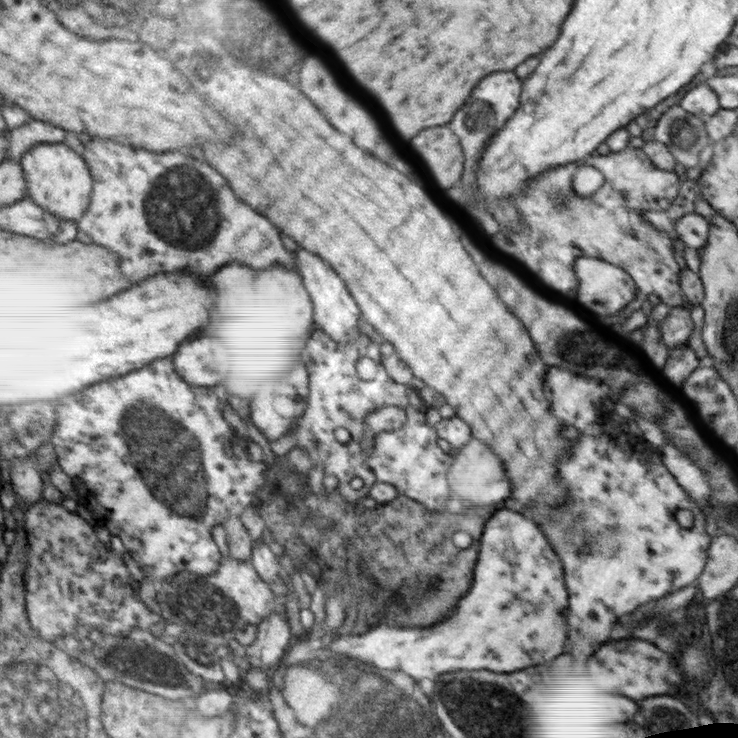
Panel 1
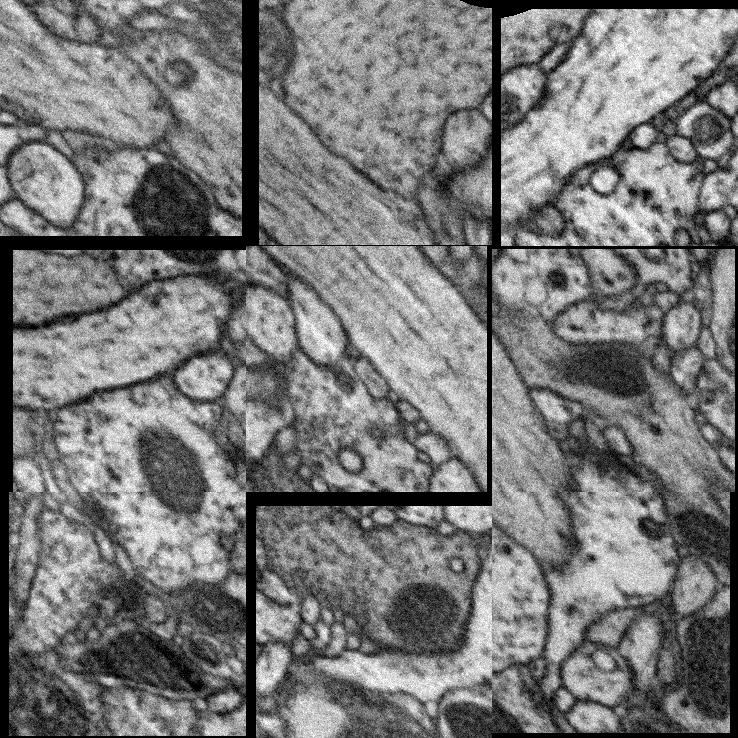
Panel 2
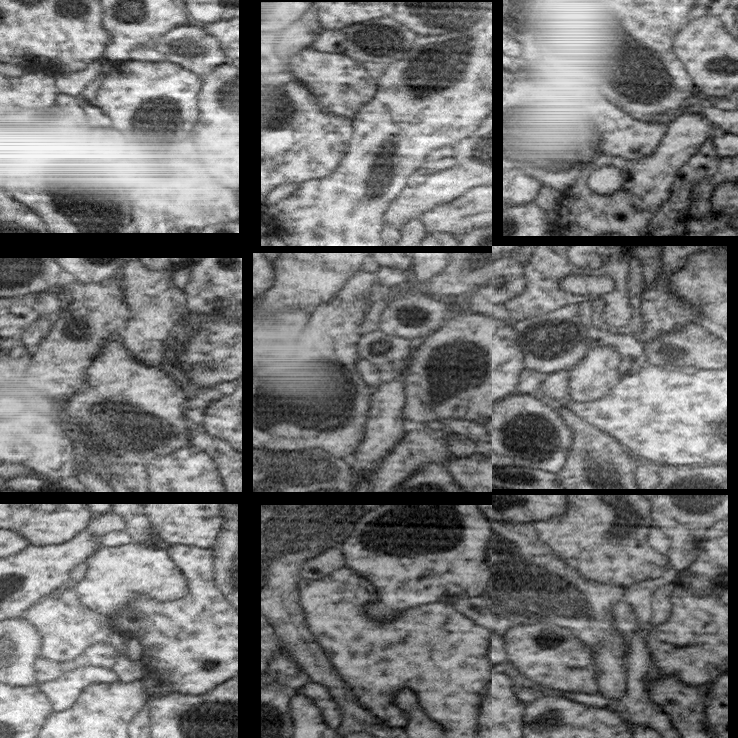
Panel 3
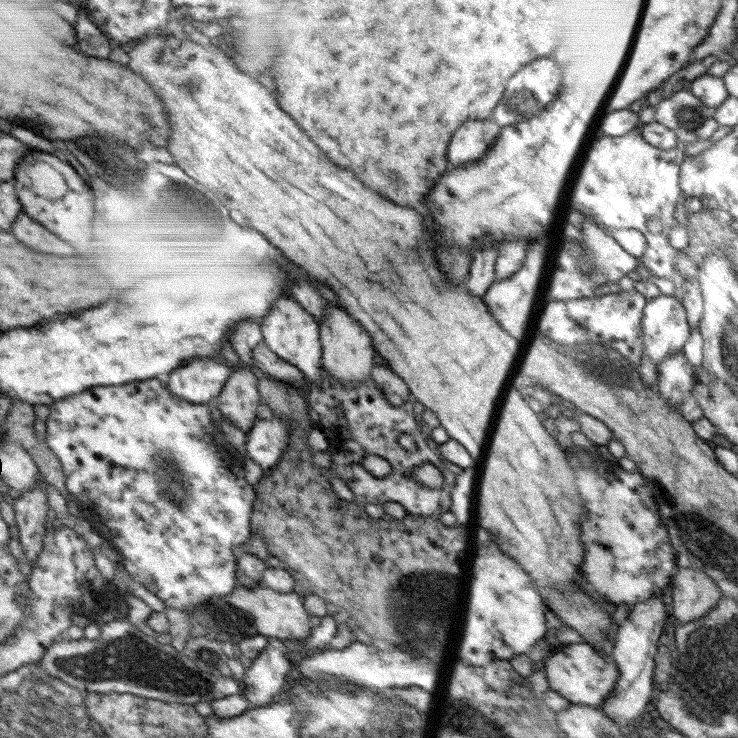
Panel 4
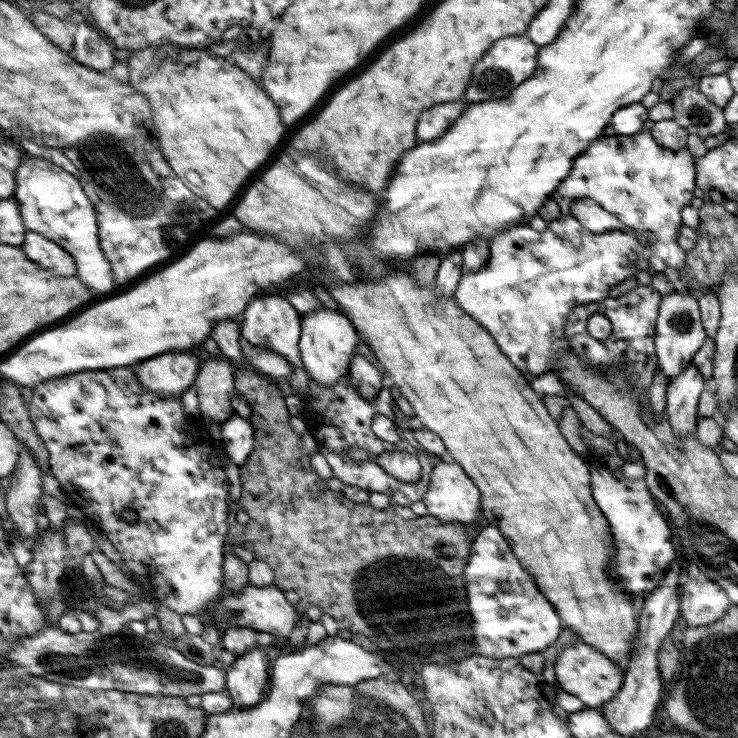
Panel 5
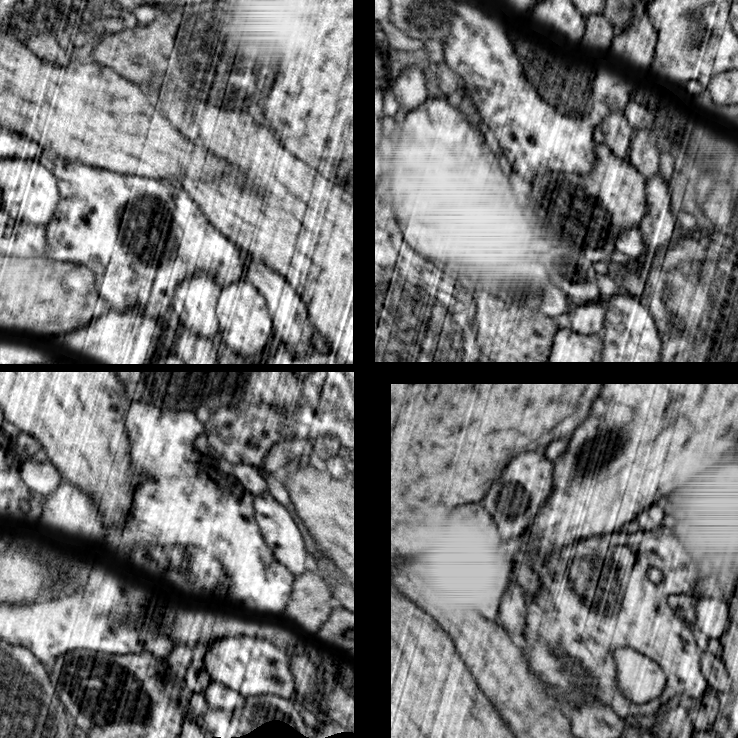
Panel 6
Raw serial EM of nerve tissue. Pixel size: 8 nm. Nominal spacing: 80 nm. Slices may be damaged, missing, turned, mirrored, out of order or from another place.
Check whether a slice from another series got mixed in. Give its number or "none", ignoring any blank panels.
3

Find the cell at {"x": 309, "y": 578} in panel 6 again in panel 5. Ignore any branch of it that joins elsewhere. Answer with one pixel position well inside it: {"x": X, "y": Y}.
{"x": 705, "y": 602}

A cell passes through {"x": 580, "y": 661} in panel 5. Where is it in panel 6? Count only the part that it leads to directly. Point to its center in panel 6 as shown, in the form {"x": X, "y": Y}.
{"x": 249, "y": 667}

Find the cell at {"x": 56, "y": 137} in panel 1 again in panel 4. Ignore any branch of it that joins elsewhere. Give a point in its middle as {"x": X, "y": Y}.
{"x": 8, "y": 152}

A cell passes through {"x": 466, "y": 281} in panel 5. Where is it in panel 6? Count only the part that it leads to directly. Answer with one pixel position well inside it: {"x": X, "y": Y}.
{"x": 585, "y": 607}

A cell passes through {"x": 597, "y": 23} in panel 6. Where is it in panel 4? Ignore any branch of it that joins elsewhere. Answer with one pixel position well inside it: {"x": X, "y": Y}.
{"x": 238, "y": 404}

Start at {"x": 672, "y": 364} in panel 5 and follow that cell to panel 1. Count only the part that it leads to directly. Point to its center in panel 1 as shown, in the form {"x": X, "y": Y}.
{"x": 676, "y": 330}

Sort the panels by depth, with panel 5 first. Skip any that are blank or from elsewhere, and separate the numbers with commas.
5, 4, 2, 1, 6

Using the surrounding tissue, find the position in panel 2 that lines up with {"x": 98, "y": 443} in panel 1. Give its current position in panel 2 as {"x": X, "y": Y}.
{"x": 105, "y": 453}

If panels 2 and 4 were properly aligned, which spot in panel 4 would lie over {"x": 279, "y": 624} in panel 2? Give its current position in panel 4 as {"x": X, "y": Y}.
{"x": 283, "y": 615}

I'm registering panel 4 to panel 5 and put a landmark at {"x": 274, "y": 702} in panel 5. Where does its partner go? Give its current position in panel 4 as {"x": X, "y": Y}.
{"x": 292, "y": 709}

